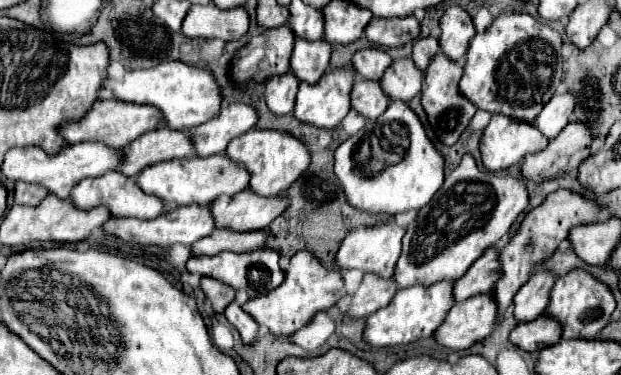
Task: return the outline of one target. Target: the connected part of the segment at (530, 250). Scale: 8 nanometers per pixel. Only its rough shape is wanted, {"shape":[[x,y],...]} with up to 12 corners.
{"shape":[[572,190],[548,194],[500,252],[498,318],[570,228],[602,206]]}

